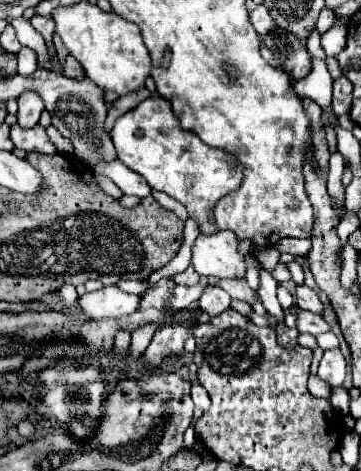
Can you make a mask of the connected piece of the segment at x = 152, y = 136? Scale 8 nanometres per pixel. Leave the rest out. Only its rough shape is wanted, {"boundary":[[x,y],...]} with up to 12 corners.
{"boundary":[[166,99],[116,119],[118,159],[202,233],[240,187],[238,157],[180,127]]}

